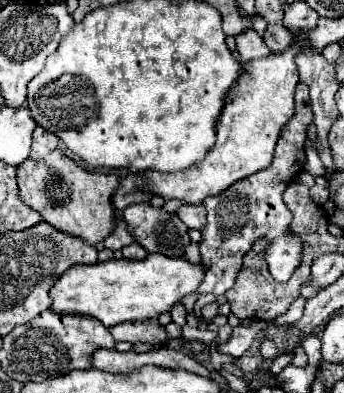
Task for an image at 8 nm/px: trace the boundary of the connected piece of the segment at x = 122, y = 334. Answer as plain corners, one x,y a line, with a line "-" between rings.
144,320
144,322
122,322
118,326
110,328
114,340
126,340
132,344
148,342
148,344
164,344
166,342
166,330
158,324
158,320

